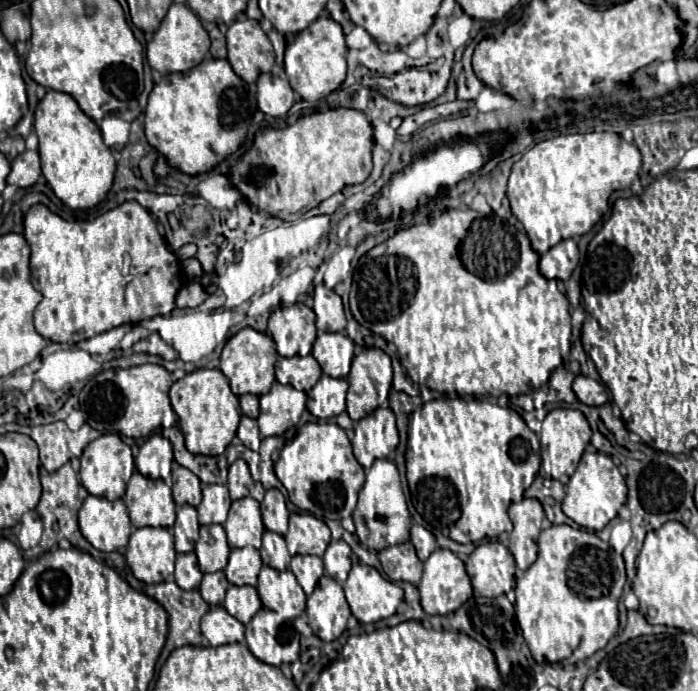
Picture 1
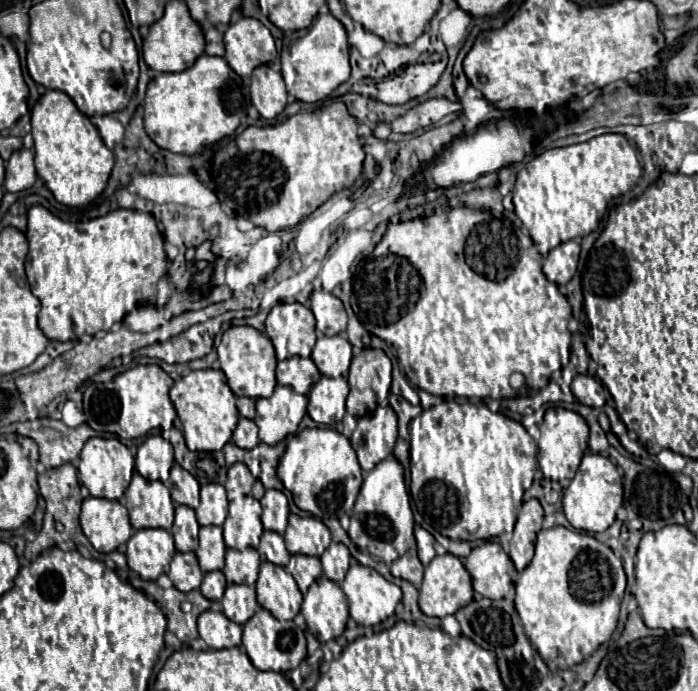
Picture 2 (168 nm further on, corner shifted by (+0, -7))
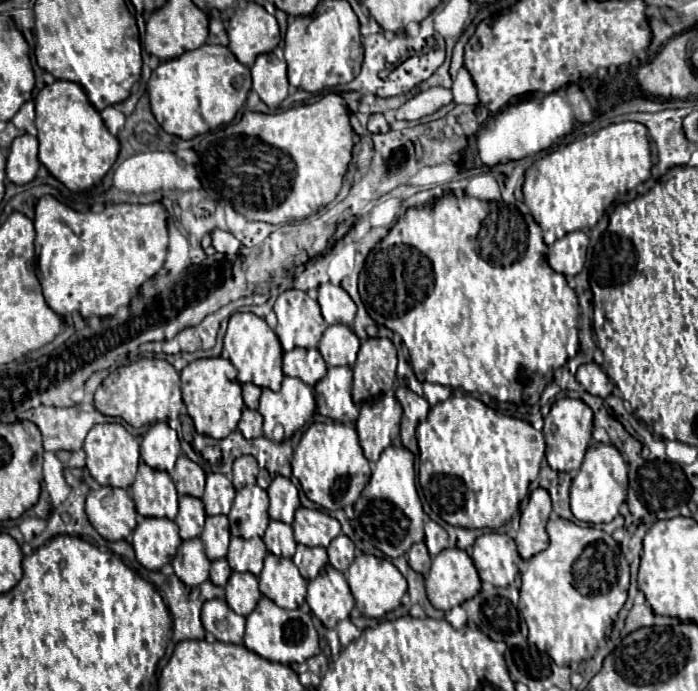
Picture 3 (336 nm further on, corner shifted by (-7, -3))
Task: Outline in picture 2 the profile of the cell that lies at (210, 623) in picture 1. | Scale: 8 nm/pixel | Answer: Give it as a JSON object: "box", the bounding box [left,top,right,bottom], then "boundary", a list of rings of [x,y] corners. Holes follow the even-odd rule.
{"box":[198,611,242,649],"boundary":[[[204,611],[198,617],[198,633],[210,649],[226,649],[242,643],[242,627],[224,613]]]}

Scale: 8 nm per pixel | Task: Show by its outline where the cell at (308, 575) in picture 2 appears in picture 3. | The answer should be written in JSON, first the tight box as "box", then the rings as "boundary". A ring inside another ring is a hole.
{"box":[293,545,327,581],"boundary":[[[297,545],[297,553],[293,555],[293,563],[299,567],[301,575],[309,581],[319,575],[319,571],[327,565],[327,551],[325,547],[307,547]]]}

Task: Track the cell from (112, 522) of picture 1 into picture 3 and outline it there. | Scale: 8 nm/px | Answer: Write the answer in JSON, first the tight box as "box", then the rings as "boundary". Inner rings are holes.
{"box":[85,487,137,541],"boundary":[[[99,487],[97,491],[89,491],[87,495],[87,505],[85,505],[87,517],[91,521],[91,525],[95,527],[95,531],[109,539],[109,541],[121,541],[127,539],[135,525],[137,525],[137,511],[135,511],[135,503],[133,499],[127,495],[125,489],[115,489],[115,487]]]}

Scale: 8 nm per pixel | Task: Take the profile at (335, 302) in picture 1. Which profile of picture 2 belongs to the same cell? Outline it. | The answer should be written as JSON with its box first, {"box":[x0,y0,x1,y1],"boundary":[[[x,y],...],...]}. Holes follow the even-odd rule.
{"box":[310,289,346,337],"boundary":[[[314,289],[310,301],[312,301],[312,313],[318,321],[316,329],[322,335],[332,337],[332,335],[346,331],[346,311],[338,297],[322,289]]]}

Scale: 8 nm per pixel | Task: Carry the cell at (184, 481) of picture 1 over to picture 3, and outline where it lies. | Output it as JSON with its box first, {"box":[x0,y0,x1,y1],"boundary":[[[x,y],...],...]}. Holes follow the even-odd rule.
{"box":[173,453,205,497],"boundary":[[[181,453],[173,469],[173,481],[179,495],[201,497],[205,489],[205,471],[197,463],[193,463],[187,455]]]}

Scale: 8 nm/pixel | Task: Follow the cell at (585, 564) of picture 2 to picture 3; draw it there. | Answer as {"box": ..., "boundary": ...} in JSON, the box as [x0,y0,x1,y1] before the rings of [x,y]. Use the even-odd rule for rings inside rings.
{"box":[518,519,627,665],"boundary":[[[555,519],[555,521],[549,521],[547,523],[547,533],[549,533],[549,547],[537,555],[533,555],[529,559],[529,567],[521,573],[521,587],[519,589],[519,602],[518,610],[520,616],[525,619],[527,627],[529,627],[529,641],[537,645],[539,651],[547,653],[557,665],[569,665],[569,663],[581,663],[581,661],[587,661],[595,655],[597,647],[599,647],[599,641],[603,641],[605,637],[605,631],[607,627],[615,621],[617,613],[621,611],[625,599],[627,599],[627,591],[625,589],[619,589],[617,585],[617,557],[619,557],[619,543],[609,535],[605,533],[603,529],[597,529],[597,527],[579,527],[575,525],[573,521],[567,521],[567,519]]]}

